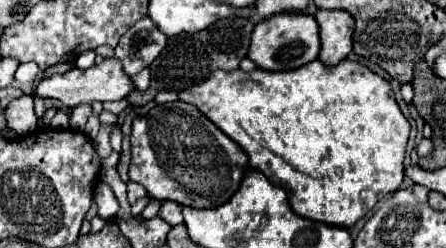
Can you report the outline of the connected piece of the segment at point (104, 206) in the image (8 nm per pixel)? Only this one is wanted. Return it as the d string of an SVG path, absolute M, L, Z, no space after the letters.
M100 183L96 189L96 205L98 205L98 217L112 219L118 213L118 201L110 189L110 185Z

